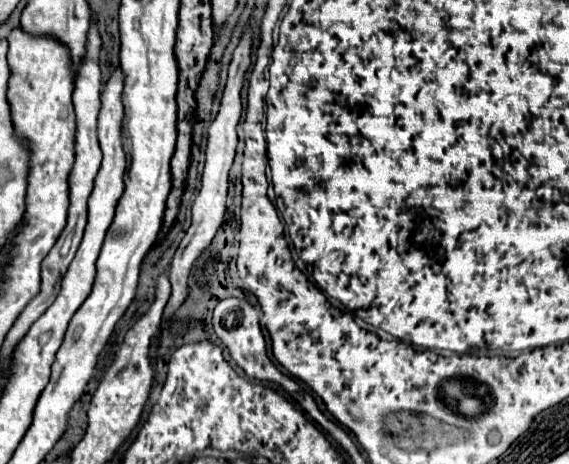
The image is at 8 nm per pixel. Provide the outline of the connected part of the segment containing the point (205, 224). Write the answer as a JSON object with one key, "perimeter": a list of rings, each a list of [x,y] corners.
{"perimeter":[[[245,31],[241,37],[241,43],[237,45],[233,59],[229,63],[229,71],[227,71],[227,85],[223,89],[223,97],[221,97],[221,107],[219,113],[215,117],[215,121],[209,127],[207,133],[207,149],[205,149],[205,169],[203,169],[203,177],[201,177],[201,191],[193,203],[193,221],[189,231],[185,233],[175,257],[171,259],[169,265],[169,279],[171,279],[171,299],[167,303],[165,309],[165,319],[171,317],[173,311],[179,309],[179,305],[185,301],[187,297],[187,279],[189,279],[189,271],[191,265],[195,263],[195,259],[201,255],[201,251],[213,241],[217,229],[221,227],[223,219],[225,219],[225,199],[227,199],[227,183],[229,183],[229,169],[235,157],[235,147],[237,147],[237,123],[241,117],[241,87],[243,87],[243,77],[245,71],[251,63],[251,31]]]}

